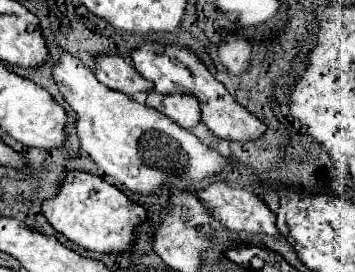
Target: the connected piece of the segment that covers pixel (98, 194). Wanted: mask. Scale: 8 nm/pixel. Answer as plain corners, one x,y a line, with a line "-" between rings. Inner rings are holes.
69,172
57,198
43,202
43,214
57,232
91,252
127,252
135,244
137,228
149,220
143,206
131,202
117,186
87,172

